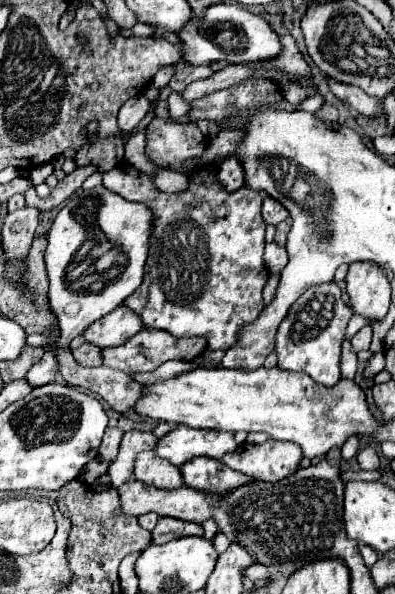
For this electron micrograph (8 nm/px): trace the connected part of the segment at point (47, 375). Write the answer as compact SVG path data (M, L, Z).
M48 350L44 352L44 356L40 358L38 364L34 364L30 368L30 372L26 374L26 380L32 384L32 386L42 386L42 384L48 384L54 380L58 372L58 358L56 358L56 352Z

